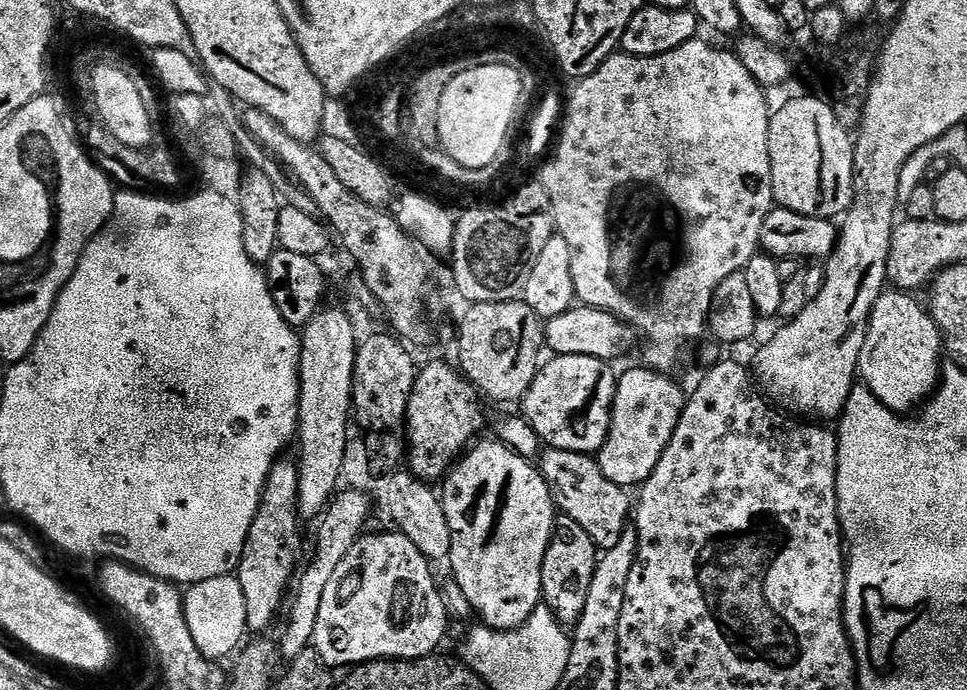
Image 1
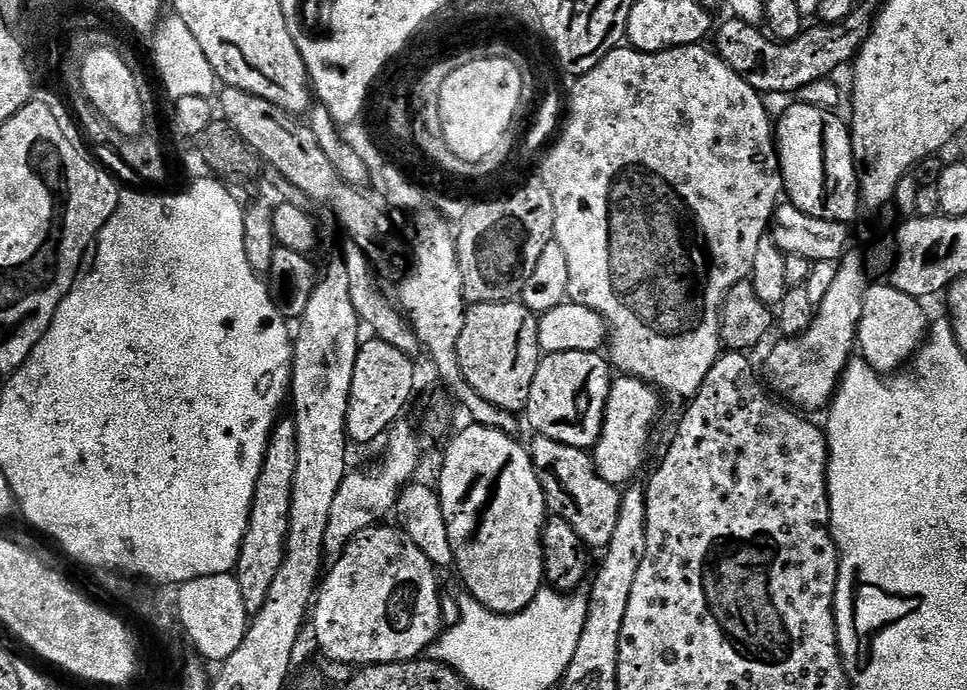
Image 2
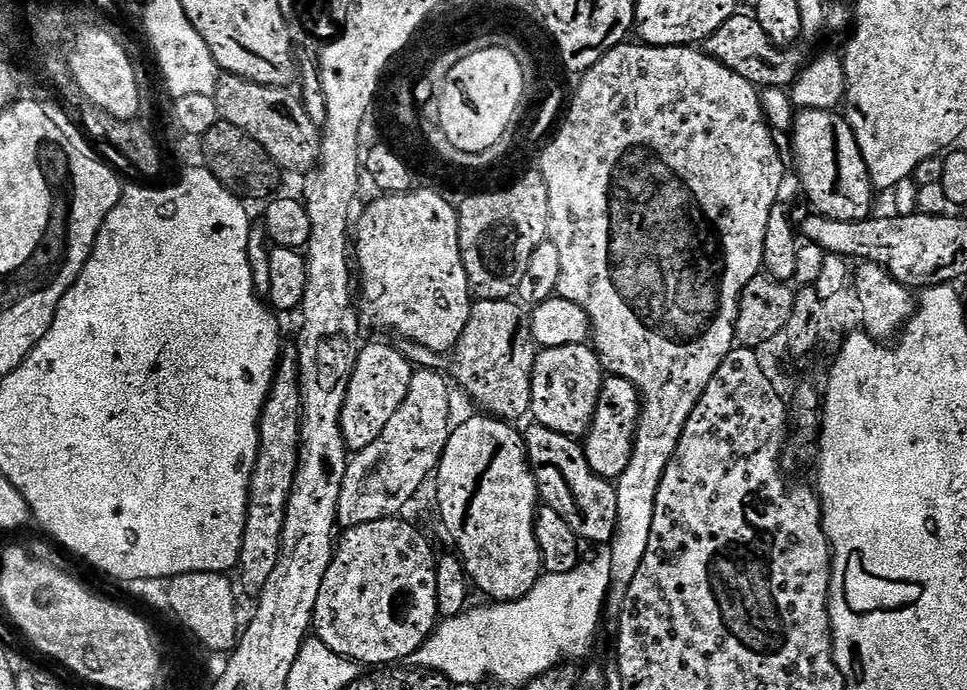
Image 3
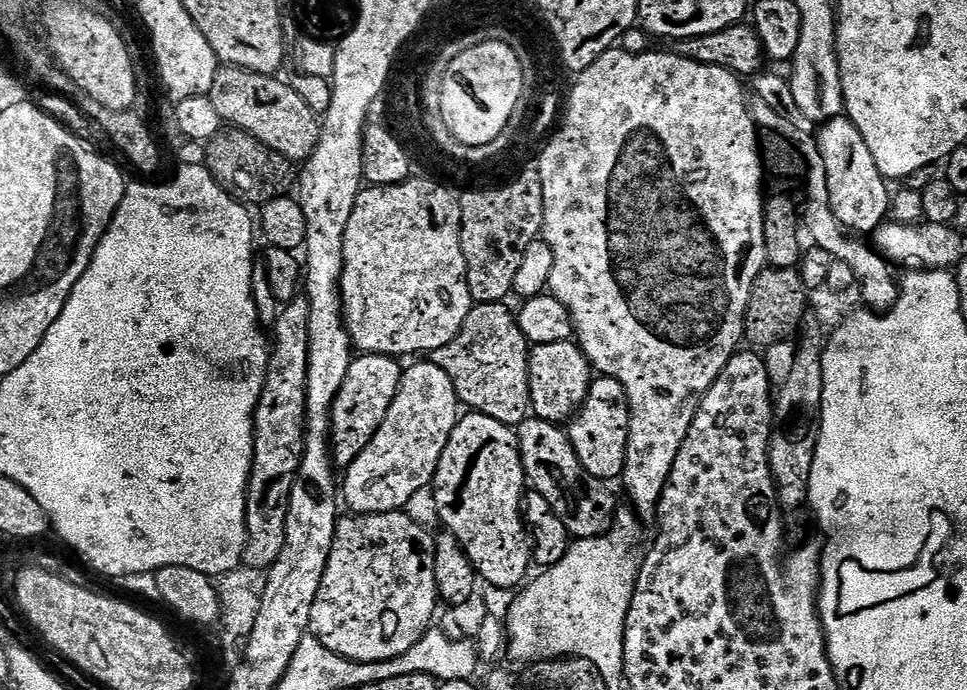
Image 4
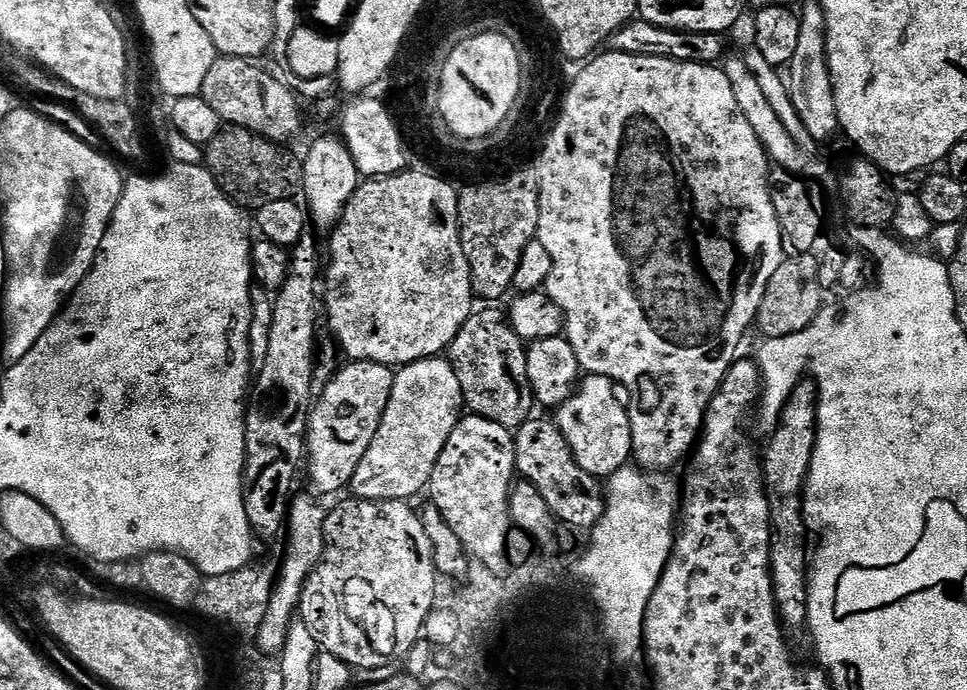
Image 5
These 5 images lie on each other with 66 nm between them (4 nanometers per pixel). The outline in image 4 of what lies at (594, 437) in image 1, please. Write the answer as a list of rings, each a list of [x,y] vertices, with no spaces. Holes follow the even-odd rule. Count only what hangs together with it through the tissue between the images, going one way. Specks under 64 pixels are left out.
[[[572,340],[537,344],[531,349],[529,358],[531,380],[531,411],[539,419],[563,425],[579,412],[594,379],[594,369],[584,357],[579,344]],[[565,420],[565,421],[564,421]]]

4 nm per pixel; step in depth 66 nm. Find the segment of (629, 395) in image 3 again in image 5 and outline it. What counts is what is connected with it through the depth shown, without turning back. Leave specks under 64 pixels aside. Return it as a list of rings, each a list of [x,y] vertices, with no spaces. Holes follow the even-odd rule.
[[[585,375],[571,398],[560,405],[554,416],[554,422],[562,430],[578,466],[597,478],[613,476],[632,460],[629,409],[624,408],[616,392],[617,385],[610,378]]]

